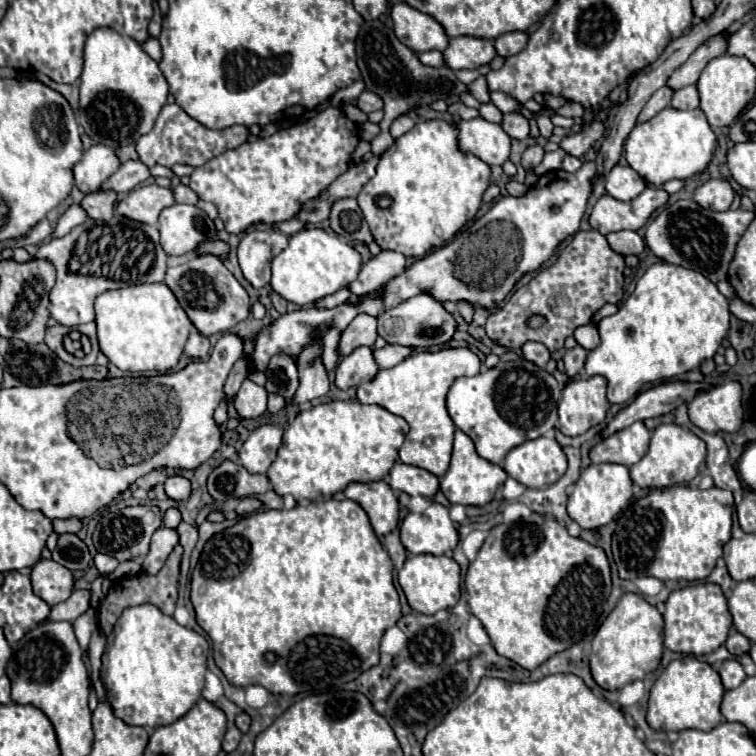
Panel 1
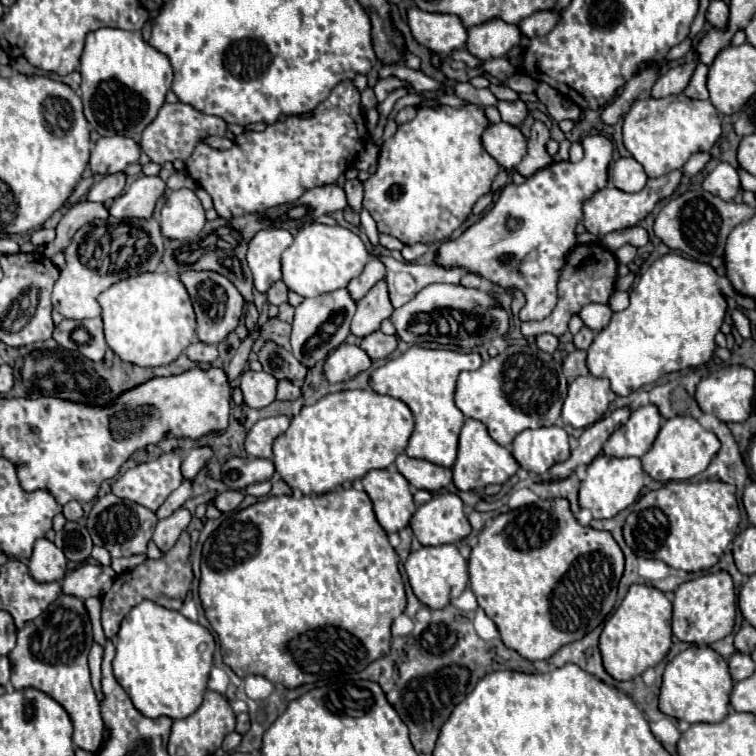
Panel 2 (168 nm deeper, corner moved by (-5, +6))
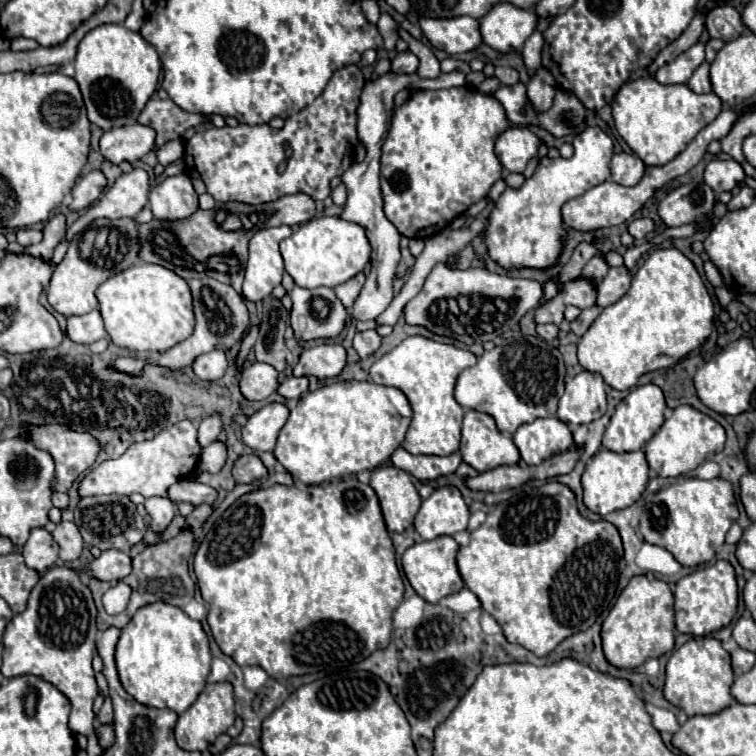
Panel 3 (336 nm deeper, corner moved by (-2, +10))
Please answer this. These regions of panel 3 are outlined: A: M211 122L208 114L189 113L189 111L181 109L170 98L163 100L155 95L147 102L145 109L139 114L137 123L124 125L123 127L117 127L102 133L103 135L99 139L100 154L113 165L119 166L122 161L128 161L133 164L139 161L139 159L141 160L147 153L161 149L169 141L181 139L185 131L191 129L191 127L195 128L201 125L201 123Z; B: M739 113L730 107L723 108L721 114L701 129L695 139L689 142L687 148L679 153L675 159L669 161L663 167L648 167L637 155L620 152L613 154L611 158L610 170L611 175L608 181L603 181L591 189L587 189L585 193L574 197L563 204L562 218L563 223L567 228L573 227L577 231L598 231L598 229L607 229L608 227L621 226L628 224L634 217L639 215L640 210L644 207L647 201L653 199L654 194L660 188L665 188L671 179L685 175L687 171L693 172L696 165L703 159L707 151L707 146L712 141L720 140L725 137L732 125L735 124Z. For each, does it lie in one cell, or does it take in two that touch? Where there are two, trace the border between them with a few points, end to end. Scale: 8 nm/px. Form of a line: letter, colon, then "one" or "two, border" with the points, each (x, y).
A: two, border (137, 122), (146, 125), (155, 133), (152, 150)
B: two, border (646, 166), (640, 179), (630, 186), (625, 186), (609, 179)

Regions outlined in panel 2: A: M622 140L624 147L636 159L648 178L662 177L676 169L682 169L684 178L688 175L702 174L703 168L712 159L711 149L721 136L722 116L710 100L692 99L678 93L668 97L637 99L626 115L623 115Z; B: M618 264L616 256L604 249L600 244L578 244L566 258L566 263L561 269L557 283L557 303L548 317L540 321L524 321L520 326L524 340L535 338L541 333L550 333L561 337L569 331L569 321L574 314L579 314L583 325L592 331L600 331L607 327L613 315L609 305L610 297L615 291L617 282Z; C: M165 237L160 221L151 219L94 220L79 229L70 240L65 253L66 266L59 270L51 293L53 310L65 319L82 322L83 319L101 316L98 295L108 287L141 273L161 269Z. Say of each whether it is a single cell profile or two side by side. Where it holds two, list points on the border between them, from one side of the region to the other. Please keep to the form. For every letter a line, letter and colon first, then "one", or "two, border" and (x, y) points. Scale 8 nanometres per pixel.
A: two, border (710, 152), (696, 152), (687, 160), (682, 168)
B: two, border (608, 304), (605, 302), (591, 302), (579, 313)
C: one

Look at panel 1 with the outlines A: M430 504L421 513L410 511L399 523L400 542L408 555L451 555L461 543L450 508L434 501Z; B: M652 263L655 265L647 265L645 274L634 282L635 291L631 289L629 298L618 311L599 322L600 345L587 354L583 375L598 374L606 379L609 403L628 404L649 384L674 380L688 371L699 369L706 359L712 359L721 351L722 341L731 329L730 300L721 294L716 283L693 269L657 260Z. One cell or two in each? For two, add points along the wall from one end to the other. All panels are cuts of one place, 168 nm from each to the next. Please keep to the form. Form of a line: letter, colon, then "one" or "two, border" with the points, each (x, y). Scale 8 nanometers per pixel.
A: one
B: one

